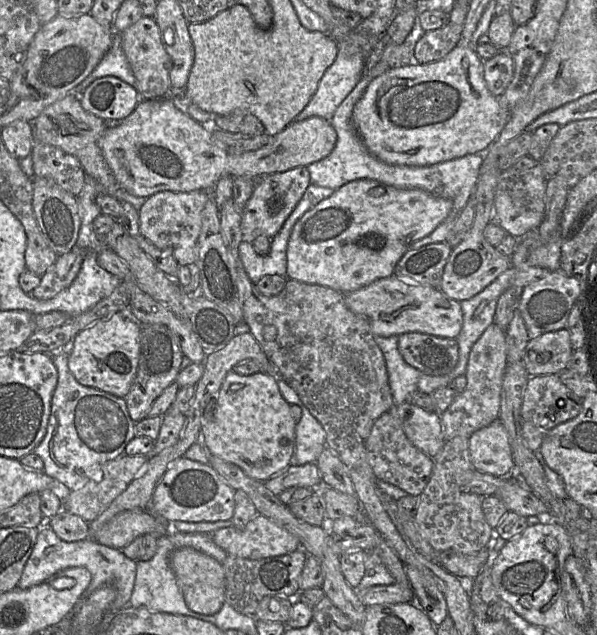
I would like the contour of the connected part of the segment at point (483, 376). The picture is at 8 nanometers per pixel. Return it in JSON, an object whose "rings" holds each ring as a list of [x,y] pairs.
{"rings":[[[492,323],[470,351],[465,372],[467,380],[465,390],[454,397],[448,409],[440,416],[445,442],[456,436],[469,438],[475,431],[499,419],[502,381],[506,366],[506,332]]]}

